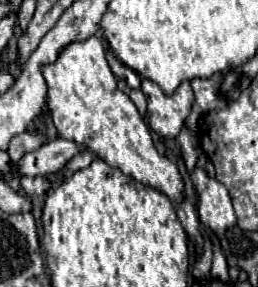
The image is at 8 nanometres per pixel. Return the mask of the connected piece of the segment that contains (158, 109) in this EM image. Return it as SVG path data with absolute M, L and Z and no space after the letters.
M144 79L142 93L148 101L146 121L150 129L160 139L174 139L194 105L194 91L190 87L190 81L184 81L172 95L164 95L156 83Z

